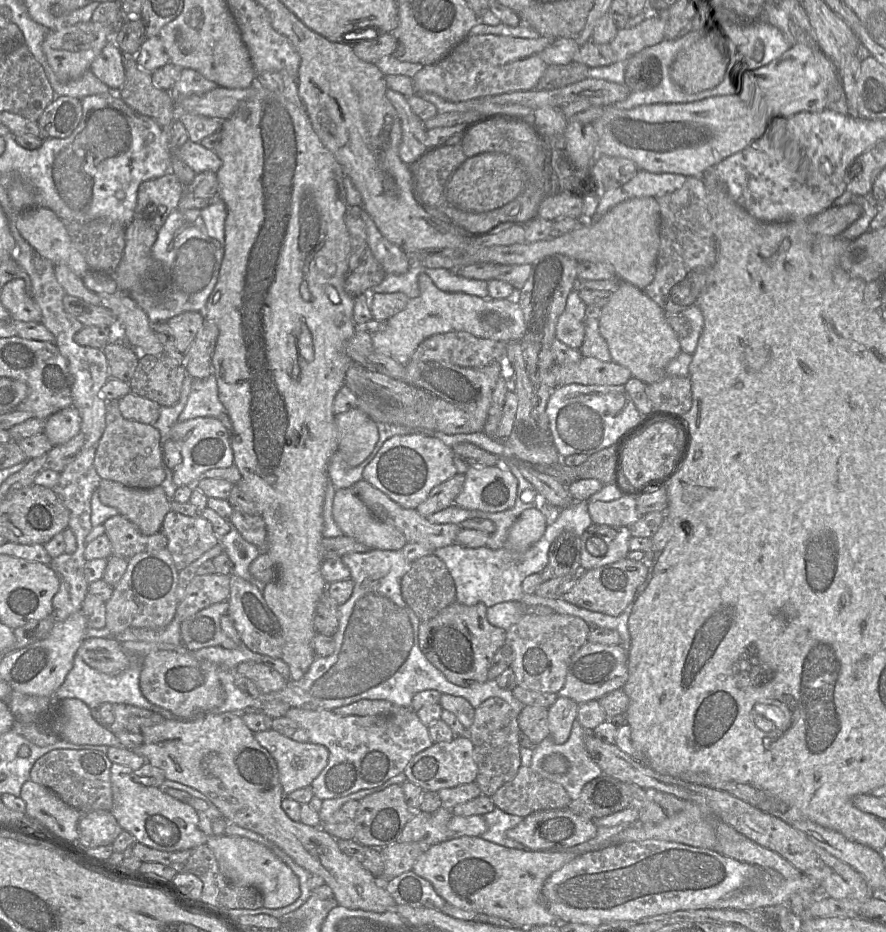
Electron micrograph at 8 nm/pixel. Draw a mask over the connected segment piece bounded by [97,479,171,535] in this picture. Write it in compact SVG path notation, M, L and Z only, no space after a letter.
M101 479L97 490L102 504L116 508L144 535L159 532L165 516L171 510L171 499L161 486L129 488L115 481Z

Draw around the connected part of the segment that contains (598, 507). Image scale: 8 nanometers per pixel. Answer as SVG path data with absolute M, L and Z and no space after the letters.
M629 496L610 502L588 502L587 507L594 524L629 527L642 517L636 507L636 498Z

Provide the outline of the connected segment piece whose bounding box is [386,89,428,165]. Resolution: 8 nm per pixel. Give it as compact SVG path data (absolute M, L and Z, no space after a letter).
M387 89L386 96L400 118L401 142L399 156L408 165L428 148L427 129L424 121L410 108L406 97L391 89Z

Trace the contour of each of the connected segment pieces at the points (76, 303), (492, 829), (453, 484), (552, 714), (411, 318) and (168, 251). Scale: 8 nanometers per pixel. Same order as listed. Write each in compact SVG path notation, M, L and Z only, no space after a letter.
M67 294L63 298L63 307L84 326L110 327L117 321L116 316L108 308L89 304Z
M496 806L494 810L482 816L487 824L487 830L480 836L482 839L507 848L520 849L524 851L542 851L529 849L507 836L507 831L518 825L523 820L522 817L507 814Z
M456 473L452 478L435 486L429 493L427 499L415 510L419 515L427 518L431 514L453 505L456 497L462 490L464 482L465 475Z
M561 696L548 708L549 737L556 744L563 744L568 740L577 711L577 702Z
M421 274L419 277L419 288L419 297L410 299L404 309L389 318L383 327L372 336L373 346L377 352L390 356L402 364L411 358L422 341L436 334L463 331L478 338L509 344L520 341L526 333L524 313L517 302L517 295L508 299L482 299L464 293L447 293L439 290L431 278L425 274Z
M216 197L202 209L173 211L158 229L151 254L168 269L169 291L161 302L144 310L150 323L167 322L184 312L203 314L224 256L226 216L225 203Z

